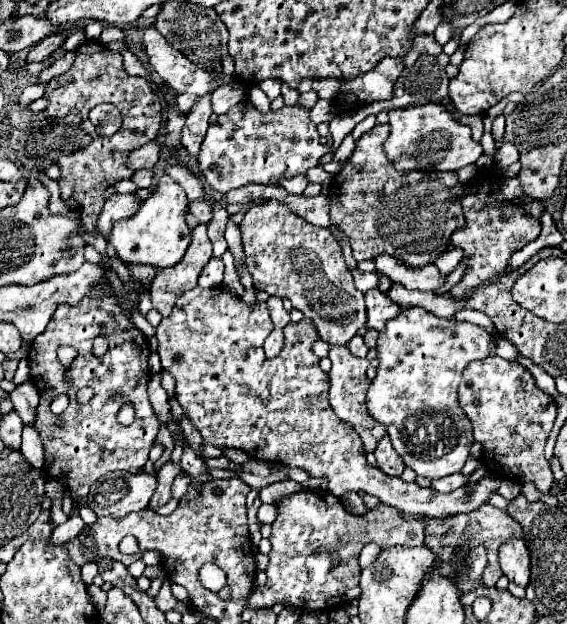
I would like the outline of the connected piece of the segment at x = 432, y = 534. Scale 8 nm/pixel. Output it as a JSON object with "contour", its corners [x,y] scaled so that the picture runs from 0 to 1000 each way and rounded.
{"contour":[[[852,808],[845,817],[827,821],[827,824],[799,824],[799,827],[785,827],[785,830],[757,830],[757,827],[739,827],[739,824],[714,824],[707,821],[707,827],[714,833],[746,833],[750,837],[750,875],[771,891],[771,894],[799,894],[799,881],[806,881],[806,875],[820,875],[820,881],[831,881],[834,875],[855,875],[859,881],[859,907],[852,917],[852,929],[848,939],[873,939],[877,929],[887,923],[884,910],[880,910],[880,897],[877,897],[877,881],[880,875],[898,865],[898,862],[912,862],[922,859],[919,843],[887,817],[866,811],[866,808]]]}

